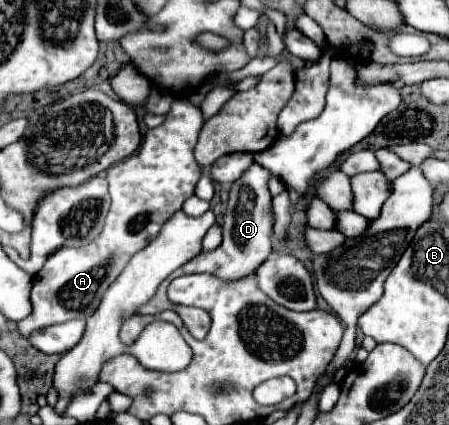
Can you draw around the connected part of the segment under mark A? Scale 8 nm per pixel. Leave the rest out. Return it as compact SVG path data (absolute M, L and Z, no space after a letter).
M175 97L167 119L145 133L139 151L107 169L111 209L105 219L105 229L89 245L63 247L47 259L43 269L33 277L33 311L23 321L17 321L17 333L21 337L29 339L35 331L55 323L87 319L97 309L105 289L117 279L127 261L157 237L163 223L193 195L201 177L201 167L193 157L201 127L201 109L191 105L187 97Z

